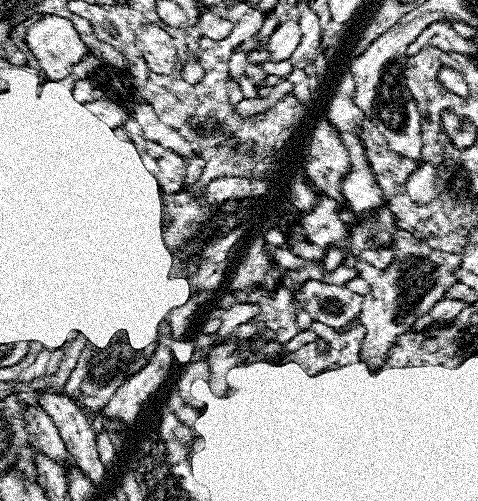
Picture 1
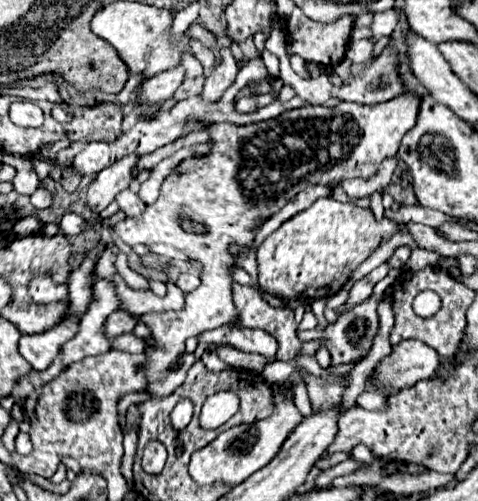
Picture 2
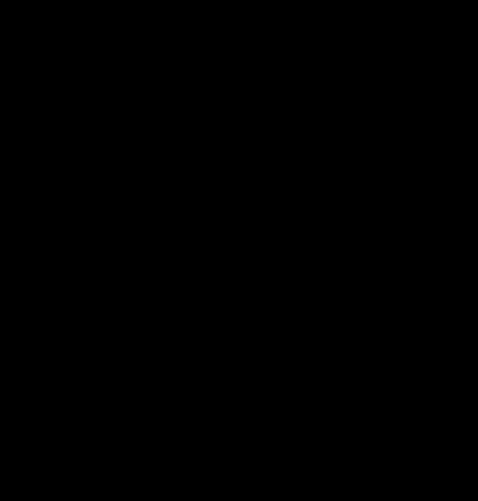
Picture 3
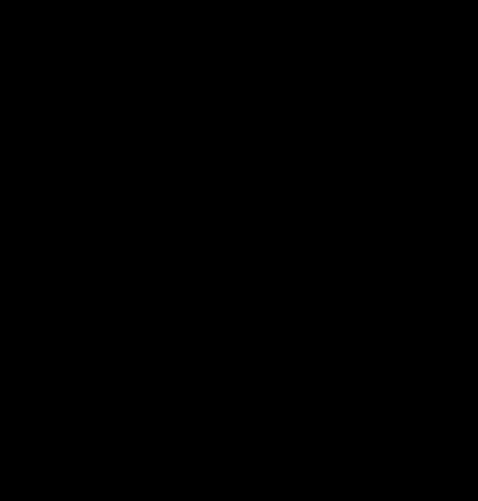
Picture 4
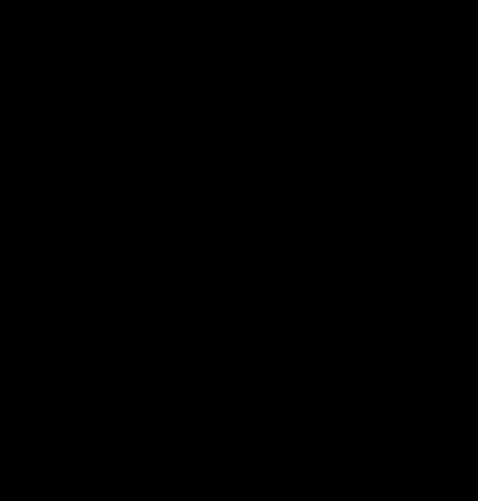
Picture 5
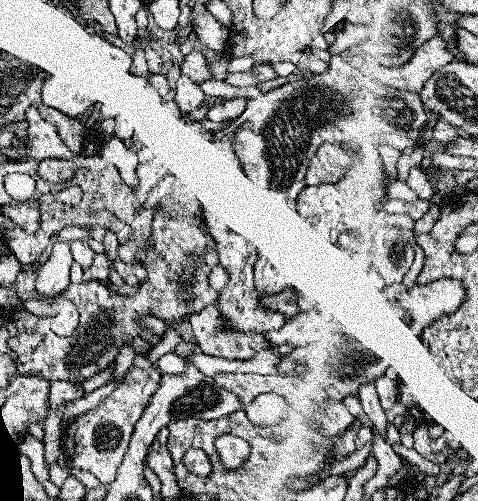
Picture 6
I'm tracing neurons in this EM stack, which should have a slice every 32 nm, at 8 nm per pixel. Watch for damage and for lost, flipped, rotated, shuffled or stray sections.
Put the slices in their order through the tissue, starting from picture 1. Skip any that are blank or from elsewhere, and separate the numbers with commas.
1, 6, 2

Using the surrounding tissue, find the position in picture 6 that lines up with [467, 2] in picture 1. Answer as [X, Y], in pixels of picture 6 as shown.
[127, 493]

